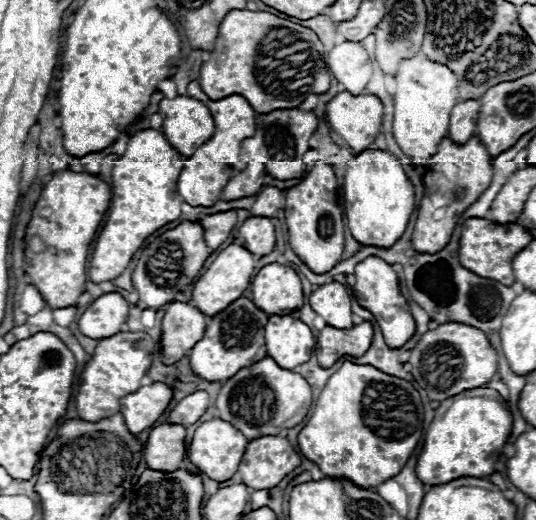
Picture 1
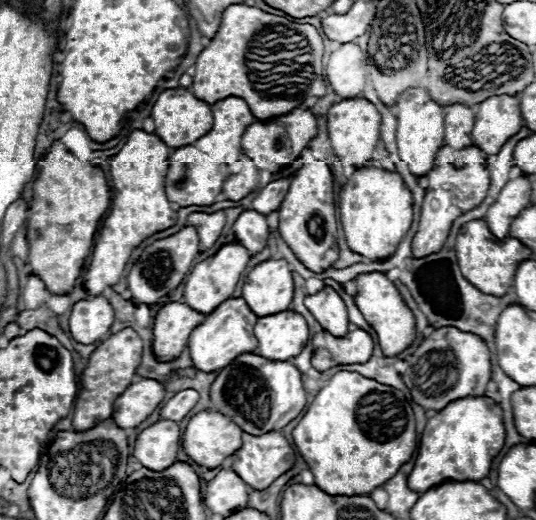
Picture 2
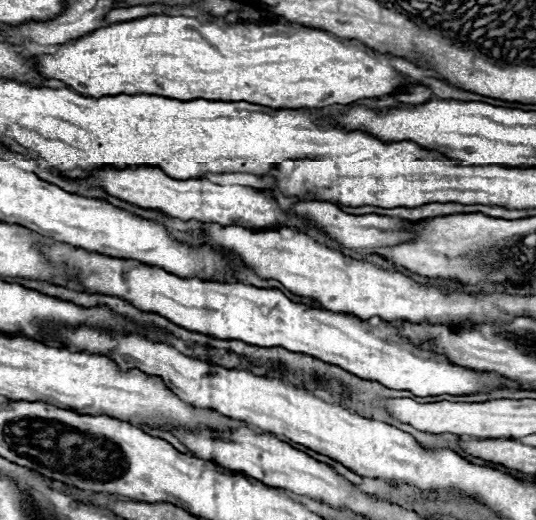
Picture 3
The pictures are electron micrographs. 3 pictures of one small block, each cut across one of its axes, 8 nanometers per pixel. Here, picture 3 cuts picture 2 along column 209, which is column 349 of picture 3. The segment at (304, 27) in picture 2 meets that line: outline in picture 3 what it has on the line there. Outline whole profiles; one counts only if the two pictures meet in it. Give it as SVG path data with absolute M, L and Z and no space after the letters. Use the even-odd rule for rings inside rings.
M146 16L140 20L132 22L120 22L112 24L106 28L98 28L90 34L84 34L70 44L60 46L54 54L42 54L42 56L32 56L34 68L38 74L44 78L54 78L76 90L78 94L86 94L90 98L102 98L102 94L166 94L166 98L178 98L180 102L190 102L194 98L210 98L210 100L222 100L222 102L254 102L260 106L270 106L270 108L326 108L332 104L350 104L362 98L376 98L394 92L396 88L402 86L404 76L396 72L396 68L390 64L390 54L384 58L376 60L370 54L366 54L362 48L356 46L346 46L340 40L328 36L324 30L314 30L314 28L304 28L304 30L294 30L292 26L284 26L278 22L262 22L262 24L246 24L246 22L236 22L232 26L218 24L218 22L206 22L200 24L196 18L186 18L186 16Z

